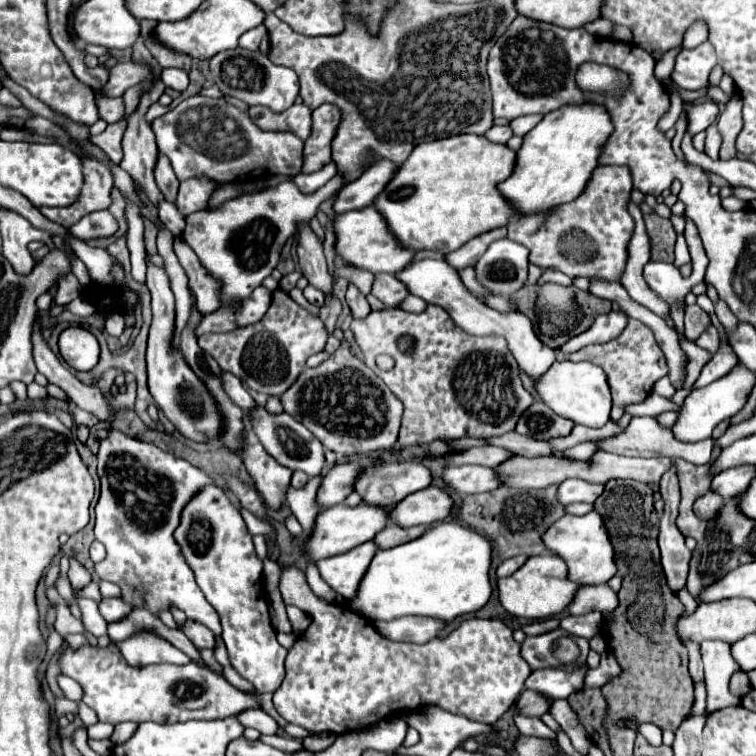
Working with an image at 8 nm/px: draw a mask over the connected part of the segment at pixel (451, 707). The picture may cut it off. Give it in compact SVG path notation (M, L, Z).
M285 566L281 576L281 596L285 604L293 604L311 616L311 626L303 632L295 646L289 650L285 660L285 680L273 696L275 710L291 724L303 726L313 734L333 732L345 734L361 730L379 722L381 718L399 716L399 712L415 710L415 700L419 694L421 706L439 704L441 708L467 716L479 722L497 722L509 706L523 692L523 682L531 674L531 668L521 658L521 644L513 640L513 630L501 620L465 620L455 632L445 638L435 638L427 644L405 644L393 642L377 634L367 618L351 612L345 606L329 604L327 600L315 596L307 584L305 572L295 566Z

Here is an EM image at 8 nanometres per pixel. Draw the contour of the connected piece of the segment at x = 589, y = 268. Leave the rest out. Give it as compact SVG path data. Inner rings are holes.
M599 166L593 172L593 180L587 184L587 190L579 198L567 204L555 206L549 212L527 214L527 216L519 216L517 220L511 220L507 224L507 230L509 230L507 238L527 246L529 262L543 270L555 268L555 270L565 272L571 278L587 276L587 278L597 278L597 280L607 280L607 282L619 282L621 270L625 270L625 258L629 256L627 254L629 238L635 226L627 210L627 204L631 202L631 190L633 190L633 184L631 184L627 166Z

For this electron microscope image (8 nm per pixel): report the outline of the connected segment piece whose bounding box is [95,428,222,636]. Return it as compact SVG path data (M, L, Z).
M107 428L107 438L101 440L97 460L101 482L97 502L97 540L105 544L107 558L95 564L95 570L99 578L115 582L123 592L123 598L101 600L101 616L107 622L119 622L129 614L131 606L147 608L157 614L175 604L187 616L199 616L199 620L207 618L207 628L215 636L221 636L219 614L203 596L193 570L185 564L181 548L173 538L181 510L199 488L215 484L213 478L189 462L159 450L155 444L129 438L117 428Z

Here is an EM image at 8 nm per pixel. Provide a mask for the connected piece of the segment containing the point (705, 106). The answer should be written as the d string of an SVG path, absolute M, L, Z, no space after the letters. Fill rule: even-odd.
M705 100L703 104L691 108L689 114L687 114L689 116L687 132L689 134L697 134L701 130L707 130L717 120L717 114L719 114L719 106L713 100Z

